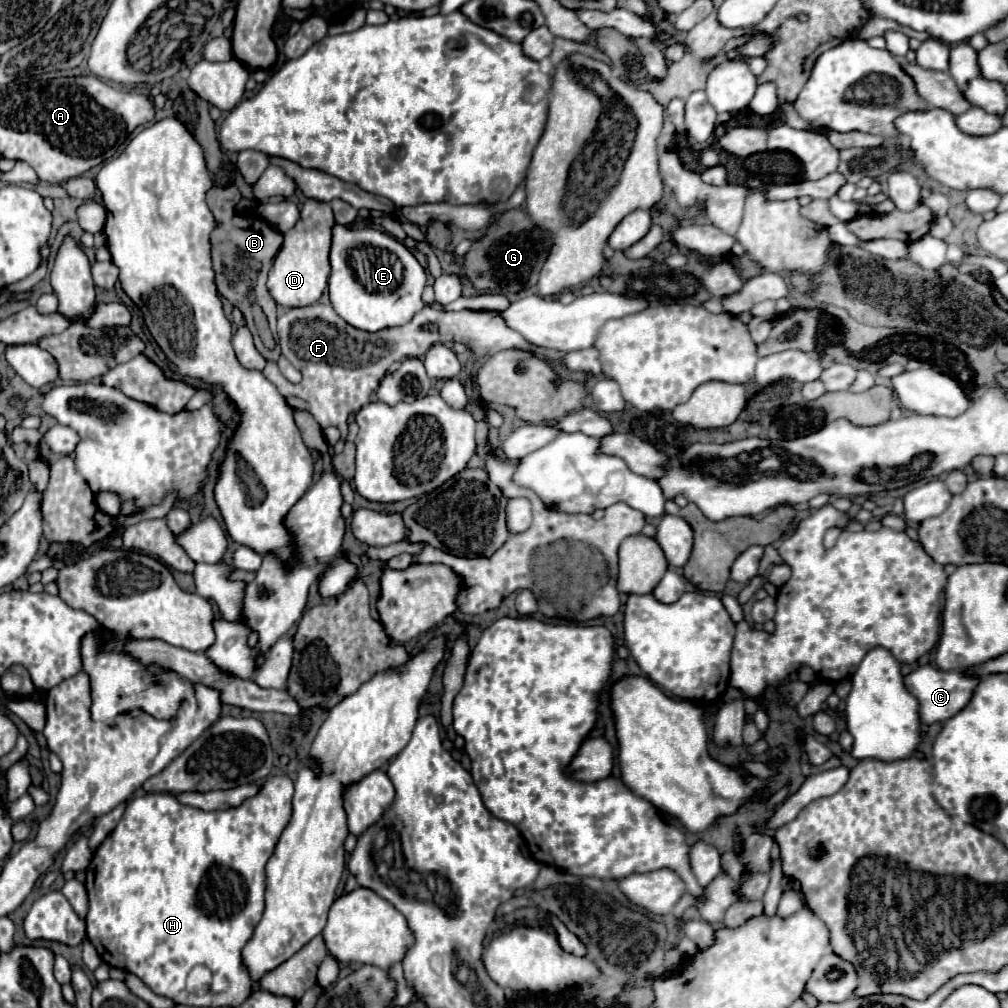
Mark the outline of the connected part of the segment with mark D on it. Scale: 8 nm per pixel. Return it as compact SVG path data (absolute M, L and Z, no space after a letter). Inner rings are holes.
M307 199L301 217L293 229L289 229L283 237L283 245L275 257L275 263L269 271L267 289L273 295L273 299L287 309L293 307L307 307L319 301L323 295L327 281L329 281L329 251L331 251L331 233L335 227L333 209L329 203Z

